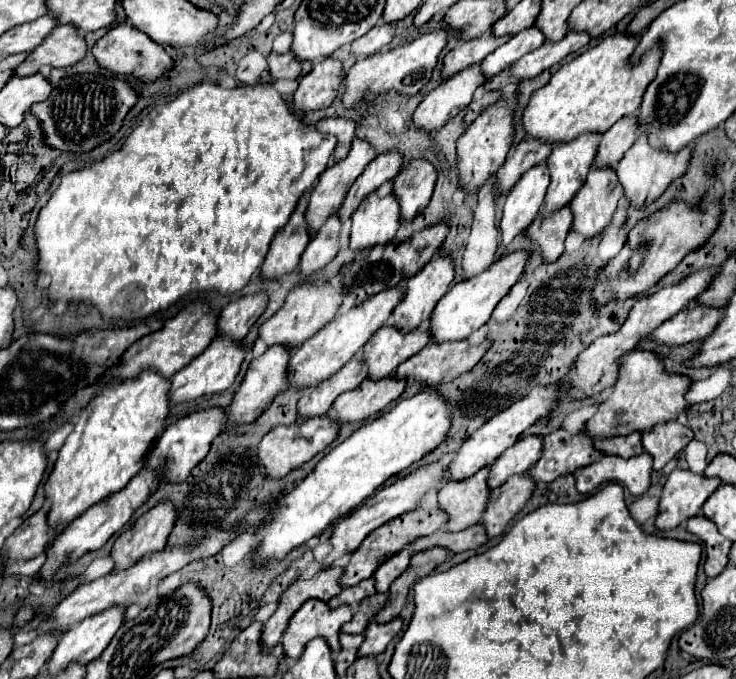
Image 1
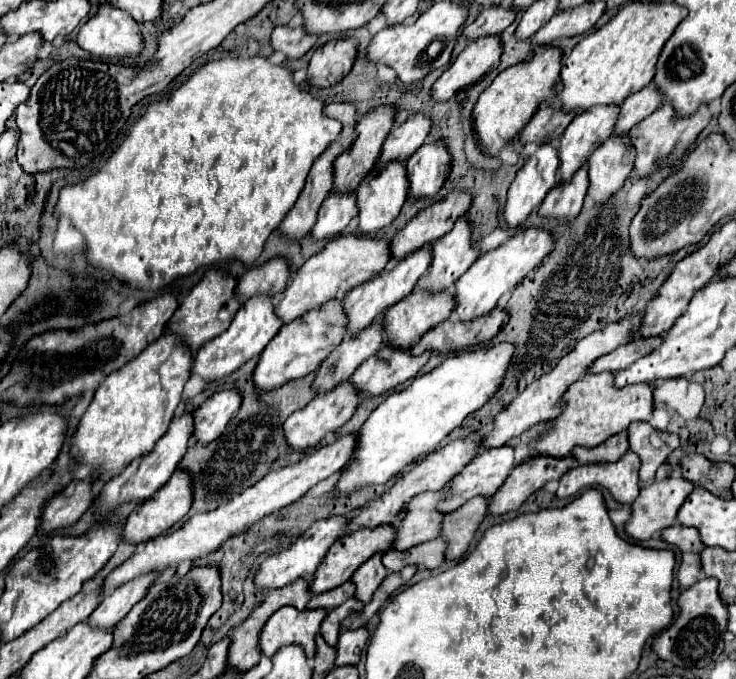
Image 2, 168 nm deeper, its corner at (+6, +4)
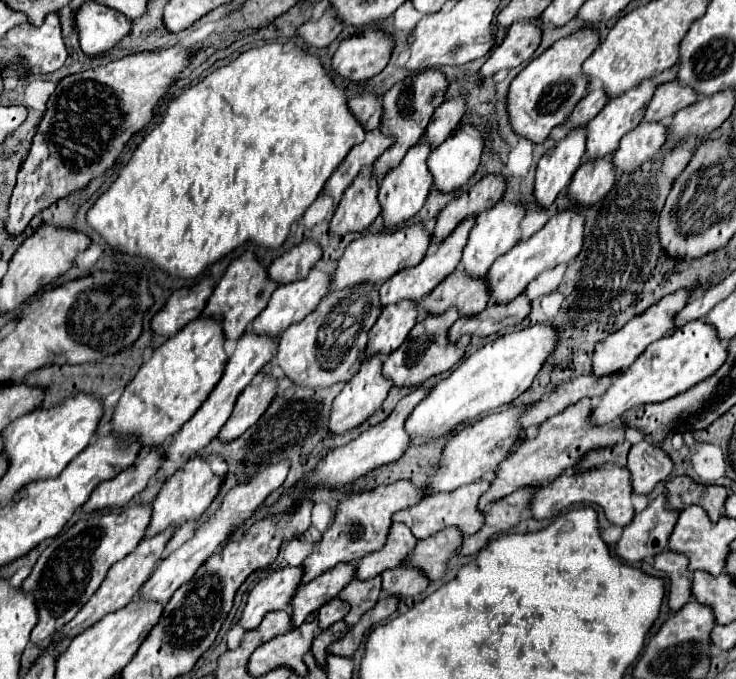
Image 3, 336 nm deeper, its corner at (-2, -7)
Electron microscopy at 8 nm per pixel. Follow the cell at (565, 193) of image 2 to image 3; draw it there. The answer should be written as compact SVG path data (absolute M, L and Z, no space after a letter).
M613 153L597 159L587 159L575 171L573 181L569 185L569 195L577 197L577 201L585 207L603 199L613 183L615 183L615 167L613 167Z

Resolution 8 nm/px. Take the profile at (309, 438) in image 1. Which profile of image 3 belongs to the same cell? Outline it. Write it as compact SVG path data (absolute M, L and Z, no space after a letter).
M373 355L373 357L365 359L361 363L361 369L357 371L357 375L335 397L335 401L333 401L333 413L331 413L331 423L329 423L329 429L333 433L345 433L345 431L351 431L351 429L359 427L385 401L385 397L387 397L387 393L389 393L389 389L393 385L389 383L389 379L383 377L381 367L383 367L383 359L379 355Z

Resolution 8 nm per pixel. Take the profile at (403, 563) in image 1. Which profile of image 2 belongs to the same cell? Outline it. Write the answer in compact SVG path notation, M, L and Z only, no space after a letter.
M375 554L371 556L365 564L361 564L355 574L353 574L353 582L357 586L355 590L355 598L359 598L361 602L369 604L369 600L373 598L373 592L375 588L385 580L387 576L387 568L381 564L381 558L383 554Z

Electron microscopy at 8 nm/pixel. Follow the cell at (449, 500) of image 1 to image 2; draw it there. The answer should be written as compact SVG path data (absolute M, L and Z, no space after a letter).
M447 490L439 492L425 492L421 496L415 496L407 506L405 520L397 526L397 550L407 550L411 546L429 542L437 536L441 536L441 520L445 514L437 508L441 500L445 500Z

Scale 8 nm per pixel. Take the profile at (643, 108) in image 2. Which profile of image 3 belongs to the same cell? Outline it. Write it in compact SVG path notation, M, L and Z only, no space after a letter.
M669 81L657 87L653 101L647 107L645 121L665 121L667 117L675 115L683 107L695 103L699 99L697 91L691 87L679 85L679 81Z

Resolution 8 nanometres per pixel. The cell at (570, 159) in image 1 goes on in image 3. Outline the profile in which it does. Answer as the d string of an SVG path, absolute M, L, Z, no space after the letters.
M677 65L671 67L671 71L663 71L661 75L653 77L653 79L645 79L641 81L637 87L633 87L633 91L625 91L625 95L619 95L617 99L609 99L609 103L601 109L601 113L589 123L589 135L587 135L587 157L589 159L597 159L601 155L607 155L609 151L615 151L619 147L619 141L625 133L629 133L631 129L635 129L647 111L647 105L655 93L655 87L659 87L661 83L673 81L677 77Z

